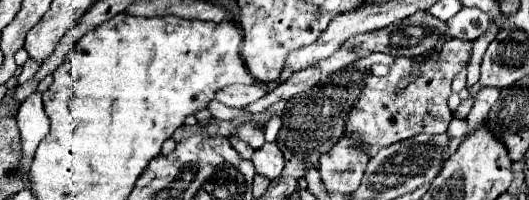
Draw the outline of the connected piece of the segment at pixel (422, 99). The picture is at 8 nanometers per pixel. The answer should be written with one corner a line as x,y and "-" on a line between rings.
445,41
441,53
433,53
429,61
421,61
419,75
405,87
399,89
399,81
413,73
413,57
393,57
393,65
385,77
361,75
361,93
349,117
345,119
345,137
349,145
369,145
387,147
417,133
443,133
451,121
451,109
447,107
447,97
451,95
451,83
457,73
467,69
471,59
473,41

